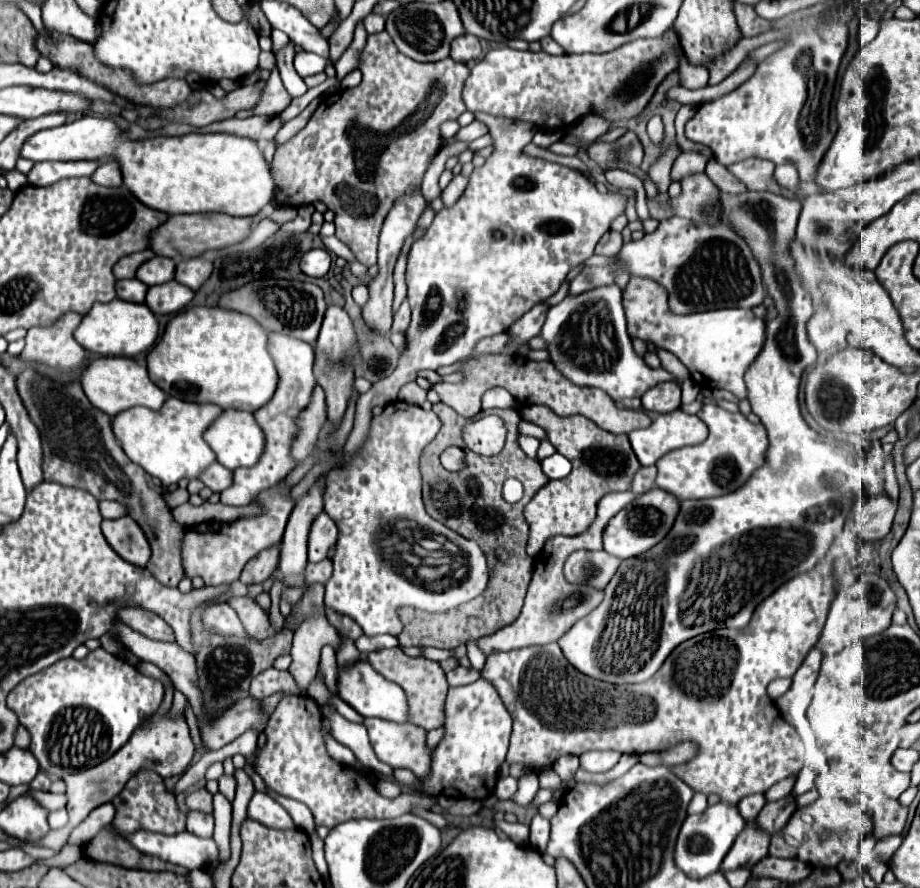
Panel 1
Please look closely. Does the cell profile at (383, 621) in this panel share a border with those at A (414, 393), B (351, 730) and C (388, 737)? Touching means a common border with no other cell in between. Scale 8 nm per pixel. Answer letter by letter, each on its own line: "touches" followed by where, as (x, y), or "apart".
A: touches (409, 403)
B: apart
C: apart

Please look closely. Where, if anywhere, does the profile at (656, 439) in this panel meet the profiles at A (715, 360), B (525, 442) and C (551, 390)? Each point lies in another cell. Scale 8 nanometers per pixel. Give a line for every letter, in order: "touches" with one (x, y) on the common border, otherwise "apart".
A: apart
B: apart
C: touches (640, 428)

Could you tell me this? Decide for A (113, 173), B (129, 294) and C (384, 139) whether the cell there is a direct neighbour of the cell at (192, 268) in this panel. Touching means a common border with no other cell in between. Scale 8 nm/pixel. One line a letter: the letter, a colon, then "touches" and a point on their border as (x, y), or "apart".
A: apart
B: apart
C: apart

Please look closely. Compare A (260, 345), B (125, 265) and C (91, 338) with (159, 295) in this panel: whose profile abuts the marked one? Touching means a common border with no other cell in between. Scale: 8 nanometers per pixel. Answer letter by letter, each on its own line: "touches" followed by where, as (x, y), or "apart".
A: touches (180, 310)
B: apart
C: touches (149, 309)

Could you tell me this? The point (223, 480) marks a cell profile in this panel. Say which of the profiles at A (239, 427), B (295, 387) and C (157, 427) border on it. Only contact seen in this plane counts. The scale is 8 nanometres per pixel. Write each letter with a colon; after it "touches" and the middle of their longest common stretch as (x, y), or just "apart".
A: touches (224, 465)
B: touches (230, 484)
C: touches (204, 468)

